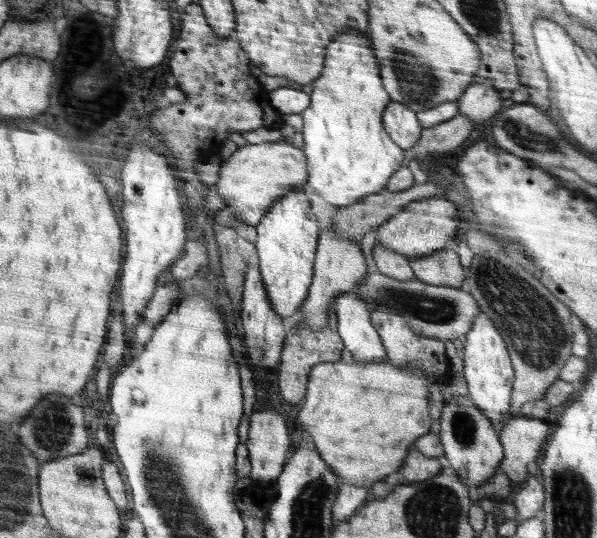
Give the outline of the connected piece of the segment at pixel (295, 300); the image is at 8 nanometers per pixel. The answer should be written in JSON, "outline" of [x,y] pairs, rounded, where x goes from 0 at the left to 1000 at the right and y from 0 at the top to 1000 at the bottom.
{"outline":[[[497,346],[487,359],[469,366],[427,422],[432,429],[432,446],[425,450],[429,480],[446,541],[454,550],[456,565],[461,565],[462,580],[477,595],[489,595],[489,587],[499,580],[499,569],[506,569],[509,554],[516,552],[516,535],[521,535],[524,522],[523,498],[528,498],[526,472],[533,472],[529,450],[534,450],[533,413],[508,346]]]}

